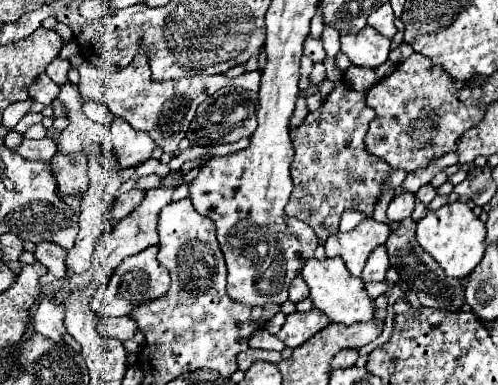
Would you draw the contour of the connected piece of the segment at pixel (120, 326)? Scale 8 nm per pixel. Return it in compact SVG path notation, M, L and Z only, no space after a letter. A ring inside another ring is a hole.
M116 317L116 319L100 319L98 321L98 333L108 339L126 341L132 339L138 325L134 325L132 317Z

